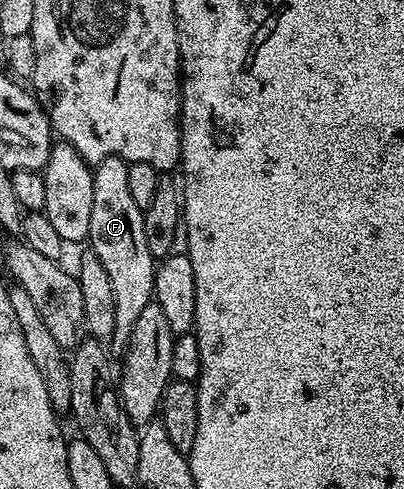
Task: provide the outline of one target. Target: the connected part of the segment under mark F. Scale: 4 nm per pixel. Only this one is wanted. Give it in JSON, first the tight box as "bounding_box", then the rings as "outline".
{"bounding_box":[87,156,156,353],"outline":[[[111,156],[95,165],[92,173],[94,207],[90,213],[87,243],[91,252],[98,254],[98,262],[102,262],[106,274],[110,274],[110,286],[114,290],[114,334],[110,341],[113,353],[123,353],[127,349],[142,309],[154,300],[152,287],[156,264],[150,254],[150,246],[146,246],[143,211],[130,195],[126,179],[128,165],[122,157]]]}

